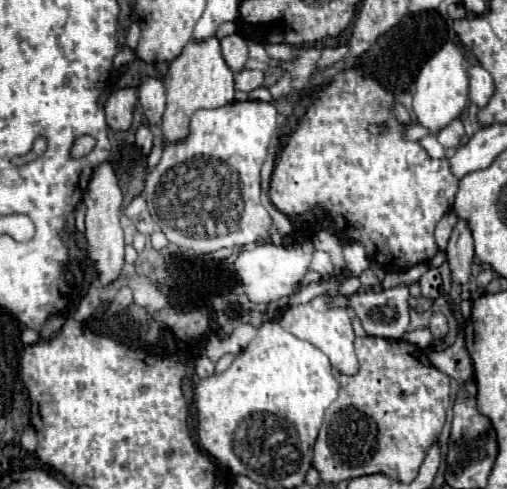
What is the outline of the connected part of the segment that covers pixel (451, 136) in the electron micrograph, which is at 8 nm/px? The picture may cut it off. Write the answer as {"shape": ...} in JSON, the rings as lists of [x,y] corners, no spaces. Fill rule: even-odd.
{"shape":[[[452,120],[446,128],[442,128],[442,130],[436,134],[438,142],[440,142],[444,148],[458,148],[462,136],[464,136],[464,126],[462,126],[460,120]]]}

